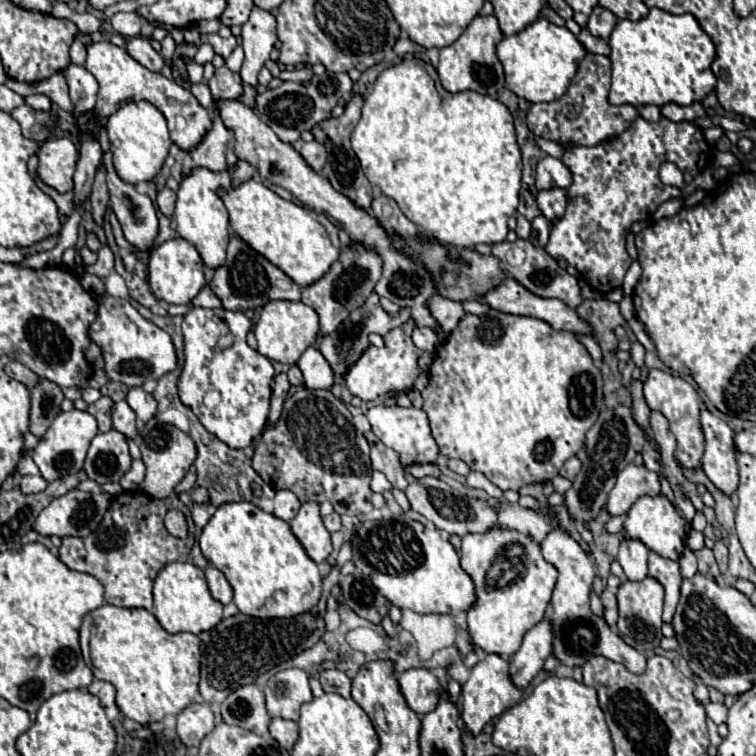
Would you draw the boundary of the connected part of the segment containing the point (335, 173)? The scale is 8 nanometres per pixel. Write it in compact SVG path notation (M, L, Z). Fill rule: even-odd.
M351 97L349 103L345 105L345 113L337 119L327 119L319 125L315 125L313 129L313 135L315 135L315 141L321 143L325 149L327 149L327 163L321 171L323 177L327 177L327 181L331 181L333 189L339 189L339 193L343 193L345 197L349 197L355 205L359 205L359 209L363 211L371 211L371 201L373 201L373 189L367 181L367 177L363 175L363 169L359 165L359 159L357 155L353 153L351 149L351 133L359 121L359 115L361 115L361 107L363 107L363 97Z

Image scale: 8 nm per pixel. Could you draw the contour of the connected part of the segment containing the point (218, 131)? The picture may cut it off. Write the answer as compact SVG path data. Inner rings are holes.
M213 113L213 127L205 135L205 139L183 159L183 169L181 169L183 177L187 177L197 167L205 167L211 171L225 171L227 169L225 153L229 139L231 131L221 123L217 113Z

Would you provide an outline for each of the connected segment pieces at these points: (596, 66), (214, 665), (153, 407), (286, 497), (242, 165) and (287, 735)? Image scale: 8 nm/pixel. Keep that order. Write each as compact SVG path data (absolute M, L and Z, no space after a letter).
M587 53L583 57L583 61L579 63L579 69L563 97L559 97L553 103L533 103L529 107L529 111L527 111L529 131L543 139L557 141L565 147L569 147L569 145L595 147L595 145L623 133L639 117L639 111L633 105L613 107L607 101L609 77L611 77L611 61L605 55Z
M313 611L291 619L255 619L243 613L223 619L215 629L201 633L201 683L199 691L205 703L223 703L241 683L253 683L257 675L273 669L273 661L285 663L291 657L313 647L325 635L325 617Z
M133 387L133 389L129 389L129 393L127 393L127 403L129 403L129 407L135 411L135 415L137 415L137 433L143 429L143 425L155 415L155 411L157 411L157 403L155 403L155 399L153 399L153 395L149 395L149 393L145 393L141 387Z
M277 491L275 511L273 511L275 517L279 517L283 521L291 521L295 517L295 513L299 511L299 507L301 507L301 503L291 491Z
M237 161L235 169L231 169L231 175L233 175L233 185L239 185L239 183L255 177L257 171L255 171L253 165L249 165L249 163L245 163L245 161Z
M275 717L269 725L269 733L273 739L279 741L279 745L283 745L287 751L291 751L293 743L297 741L297 723L289 721L289 719Z

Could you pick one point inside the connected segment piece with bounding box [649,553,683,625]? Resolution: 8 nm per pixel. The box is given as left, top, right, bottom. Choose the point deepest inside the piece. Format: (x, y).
(666, 571)

